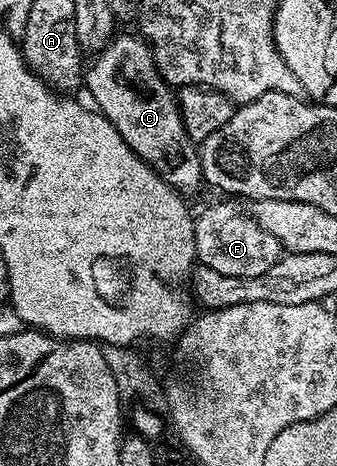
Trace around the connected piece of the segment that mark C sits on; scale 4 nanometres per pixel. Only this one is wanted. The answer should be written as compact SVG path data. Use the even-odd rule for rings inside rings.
M118 32L116 36L112 38L107 46L96 54L92 59L93 62L88 62L87 68L83 73L83 85L84 88L89 88L89 93L93 96L93 101L96 108L111 122L115 127L115 131L119 131L119 135L123 135L123 139L131 147L131 151L135 151L139 156L144 159L145 162L153 168L155 173L158 173L160 177L167 182L168 185L173 186L174 189L180 191L182 194L189 195L192 189L202 188L203 178L201 176L201 154L199 152L198 146L190 142L189 137L185 134L185 124L181 118L181 109L177 106L177 93L170 87L170 85L165 82L163 75L157 69L157 64L153 58L153 51L149 48L149 42L145 40L144 37L138 35L136 32L133 33L121 33Z

